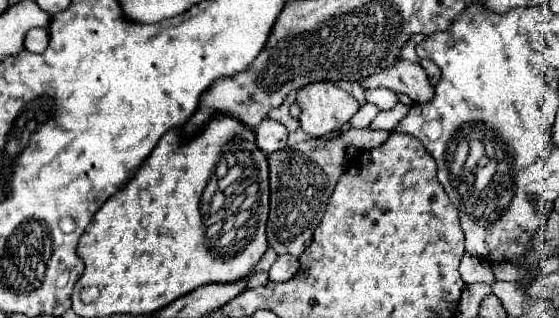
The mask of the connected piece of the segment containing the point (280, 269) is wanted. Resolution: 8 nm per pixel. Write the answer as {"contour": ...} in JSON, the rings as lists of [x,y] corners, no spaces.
{"contour":[[[280,255],[268,273],[272,281],[290,281],[296,275],[296,271],[298,271],[298,259],[290,255]]]}

